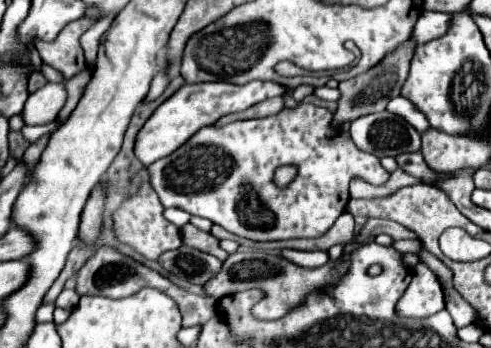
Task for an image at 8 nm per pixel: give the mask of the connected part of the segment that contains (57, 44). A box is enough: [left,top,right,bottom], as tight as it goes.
[36,19,98,79]

